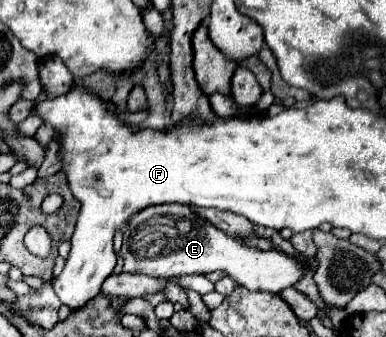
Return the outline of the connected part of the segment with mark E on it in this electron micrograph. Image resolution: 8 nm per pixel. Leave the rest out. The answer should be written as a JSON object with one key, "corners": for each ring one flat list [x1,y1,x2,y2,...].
{"corners":[[158,204,136,212,124,230,120,254,124,258,124,272,154,270,160,278,174,278,178,274,206,274,224,270,236,280,238,286,272,294,294,286,304,274,302,264,288,254,274,248,262,252,254,246,240,244,236,238,224,234,184,204]]}

